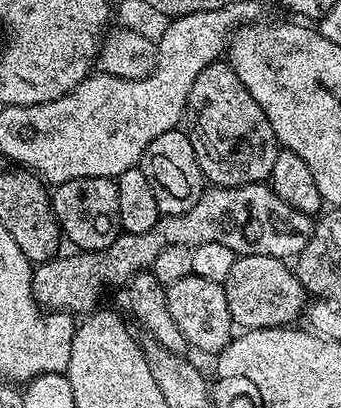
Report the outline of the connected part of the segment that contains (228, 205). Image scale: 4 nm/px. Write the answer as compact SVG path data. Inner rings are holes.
M269 183L245 184L235 188L210 186L203 191L200 202L184 214L162 216L144 234L122 232L105 252L75 251L75 256L59 255L43 264L33 265L32 290L34 301L51 312L89 314L99 307L98 299L106 287L129 285L134 275L153 269L156 254L164 246L188 246L194 249L204 242L224 242L228 250L238 256L271 256L289 261L304 250L308 238L314 233L315 221L300 210L290 208Z

